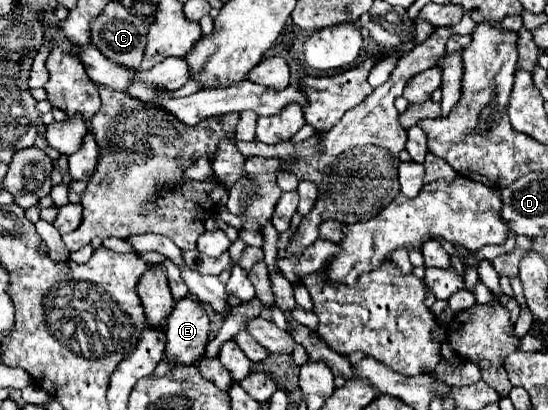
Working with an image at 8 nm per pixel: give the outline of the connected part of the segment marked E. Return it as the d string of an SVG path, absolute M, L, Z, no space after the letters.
M186 295L184 299L180 299L176 303L174 311L166 319L166 351L164 351L164 357L168 361L172 361L174 367L196 365L196 361L200 361L204 355L204 349L208 343L208 333L210 333L210 325L208 325L206 311L196 303L194 295Z

